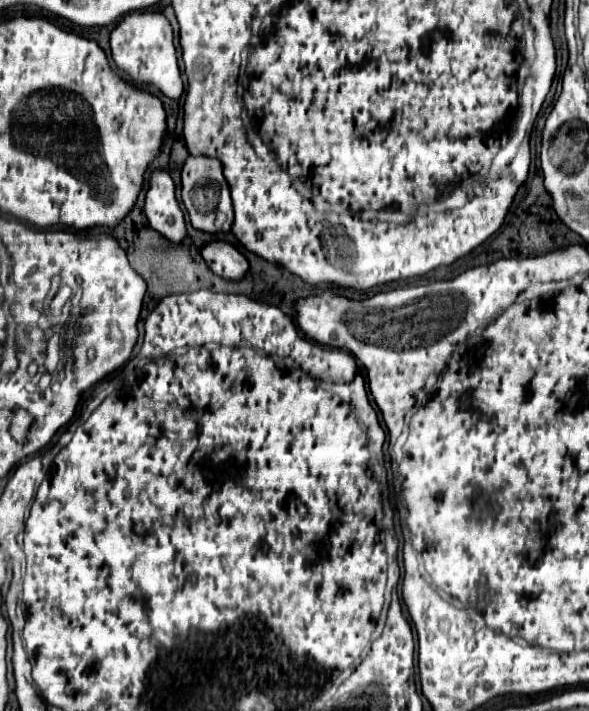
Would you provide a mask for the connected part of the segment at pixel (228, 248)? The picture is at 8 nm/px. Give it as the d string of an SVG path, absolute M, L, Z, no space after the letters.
M212 240L202 246L202 258L210 270L222 278L240 280L248 270L248 260L226 240Z

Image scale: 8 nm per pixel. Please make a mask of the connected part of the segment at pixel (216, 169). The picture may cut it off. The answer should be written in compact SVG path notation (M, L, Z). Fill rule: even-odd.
M188 154L182 166L182 202L190 214L190 222L194 228L206 230L210 234L220 232L220 230L222 232L230 230L230 224L234 218L230 188L222 174L222 164L216 158Z

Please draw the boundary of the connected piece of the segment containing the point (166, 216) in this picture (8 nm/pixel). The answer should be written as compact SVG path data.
M166 168L152 170L144 210L154 230L158 230L172 242L182 242L182 238L186 236L184 214L178 206L176 188Z

